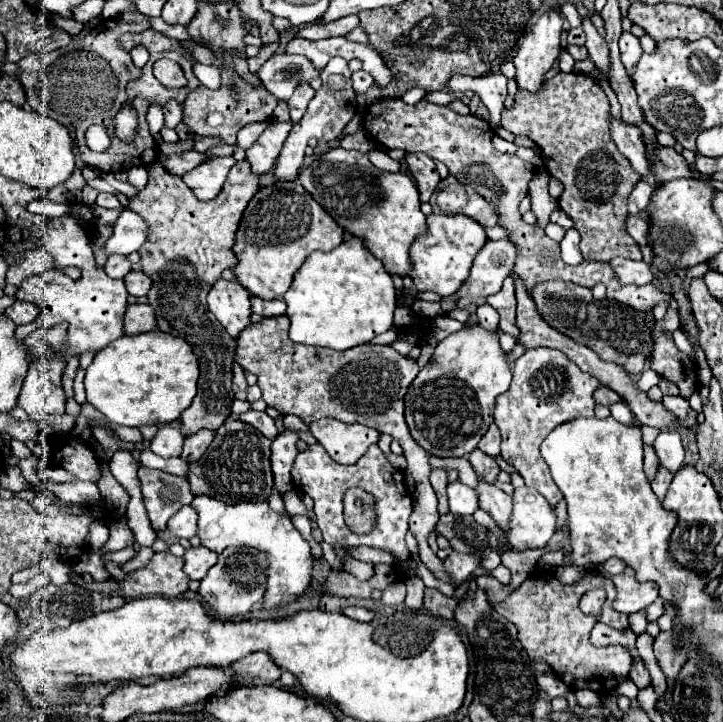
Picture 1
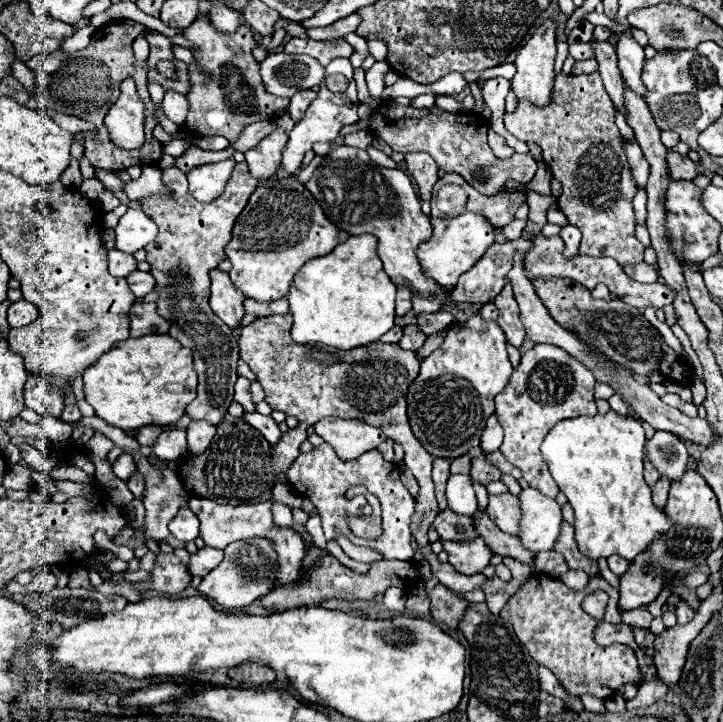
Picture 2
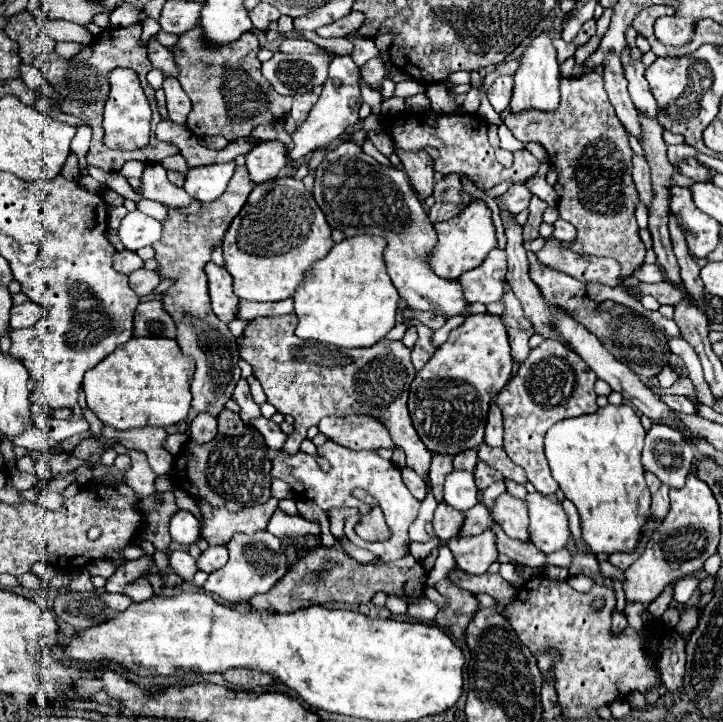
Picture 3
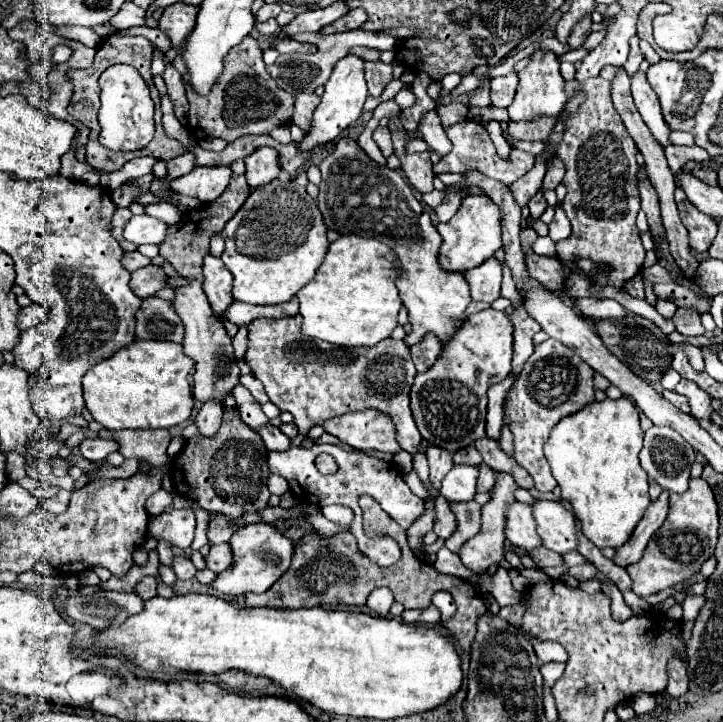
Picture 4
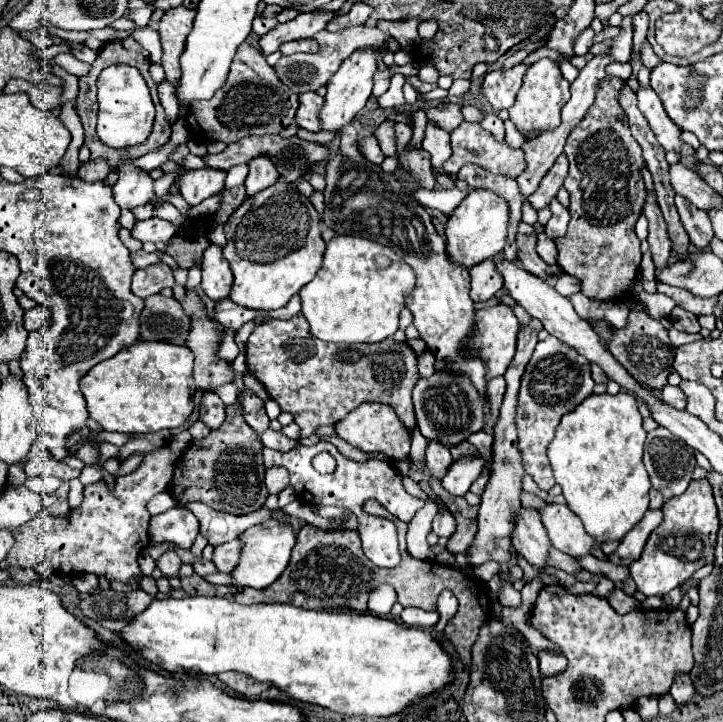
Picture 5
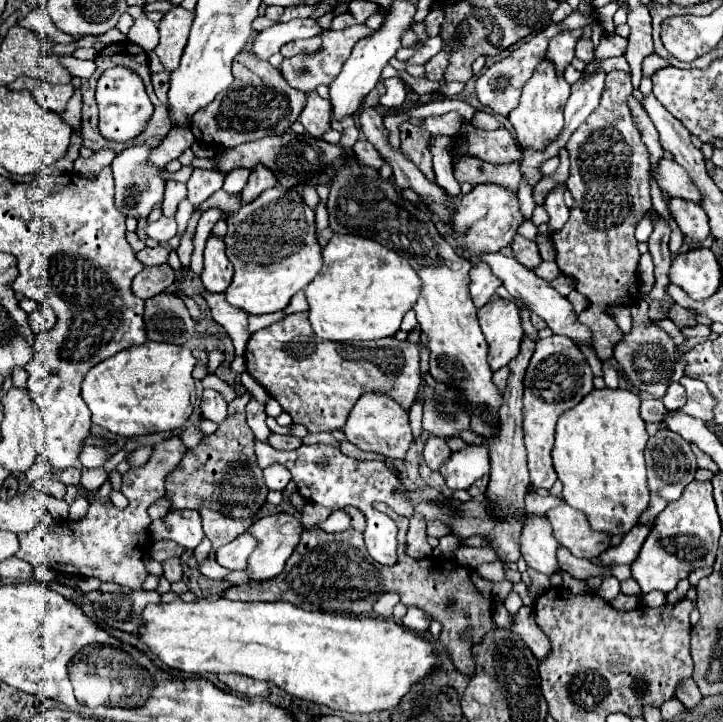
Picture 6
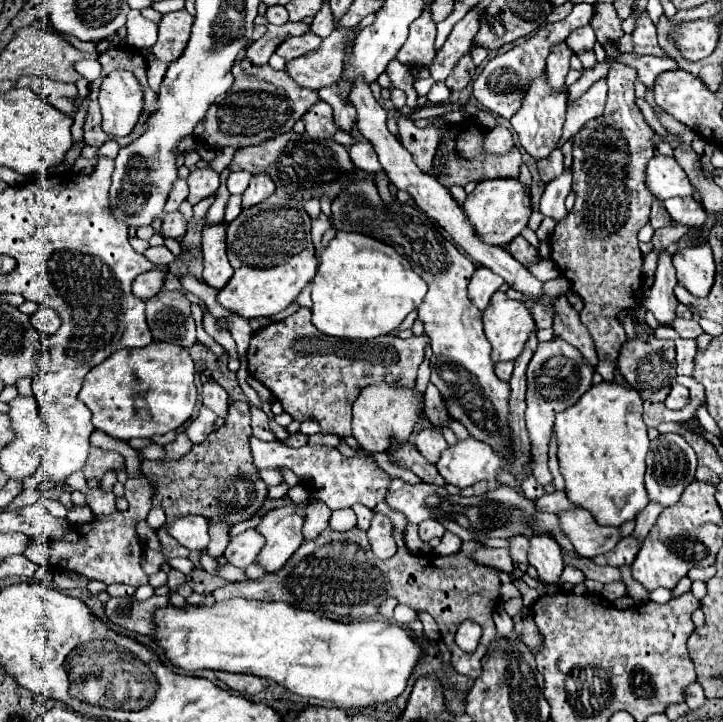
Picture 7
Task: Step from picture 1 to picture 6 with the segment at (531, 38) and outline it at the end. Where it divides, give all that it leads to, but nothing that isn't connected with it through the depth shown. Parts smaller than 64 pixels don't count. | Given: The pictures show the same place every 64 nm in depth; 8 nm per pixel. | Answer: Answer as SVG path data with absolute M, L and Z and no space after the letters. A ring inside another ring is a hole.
M544 60L536 68L532 78L526 82L518 108L512 110L508 116L510 124L516 130L516 138L518 138L520 146L542 152L552 140L556 140L556 136L560 134L560 130L564 126L562 110L564 110L568 96L570 96L570 84L564 78L558 78L554 72L554 66L548 60Z

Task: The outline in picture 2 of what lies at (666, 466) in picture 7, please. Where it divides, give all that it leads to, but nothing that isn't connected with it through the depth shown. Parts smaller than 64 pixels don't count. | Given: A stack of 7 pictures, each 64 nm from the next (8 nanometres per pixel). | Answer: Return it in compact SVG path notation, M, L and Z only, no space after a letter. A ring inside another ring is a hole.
M656 430L656 434L646 440L644 448L652 466L660 472L660 476L668 476L670 480L680 480L680 476L688 470L688 450L684 440L672 432Z

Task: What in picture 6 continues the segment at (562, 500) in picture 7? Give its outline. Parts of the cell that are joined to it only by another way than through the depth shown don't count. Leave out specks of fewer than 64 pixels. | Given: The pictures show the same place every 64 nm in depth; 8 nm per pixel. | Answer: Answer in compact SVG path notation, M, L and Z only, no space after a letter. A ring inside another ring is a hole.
M526 494L526 512L528 514L536 514L536 516L544 516L548 510L552 510L552 506L556 508L562 502L560 496L538 496L538 494Z

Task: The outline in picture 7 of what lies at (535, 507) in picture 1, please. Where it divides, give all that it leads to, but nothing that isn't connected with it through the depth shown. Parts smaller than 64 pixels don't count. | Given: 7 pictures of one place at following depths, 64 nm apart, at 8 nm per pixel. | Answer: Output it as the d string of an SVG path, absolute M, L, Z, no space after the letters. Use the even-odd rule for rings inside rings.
M574 508L558 514L564 534L572 540L580 556L592 558L610 552L620 540L620 528L600 526L584 508Z

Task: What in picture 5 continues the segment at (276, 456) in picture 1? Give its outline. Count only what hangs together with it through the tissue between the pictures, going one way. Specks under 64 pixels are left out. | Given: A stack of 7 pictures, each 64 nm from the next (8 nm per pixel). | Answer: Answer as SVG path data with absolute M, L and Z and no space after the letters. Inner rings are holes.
M298 314L290 320L266 320L256 326L246 342L246 364L248 372L264 384L268 396L280 404L282 412L290 412L294 416L294 422L302 428L302 438L312 436L318 426L334 426L362 402L372 400L396 408L408 430L412 430L416 424L412 408L412 388L416 386L420 374L416 366L416 352L406 342L386 338L376 344L328 344L316 340L308 332L308 322L304 320L304 316ZM506 580L506 582L504 582L504 588L500 590L500 604L502 604L502 606L510 606L510 608L518 608L518 606L522 604L520 592L516 592L516 590L512 588L512 582L510 582L510 580Z

